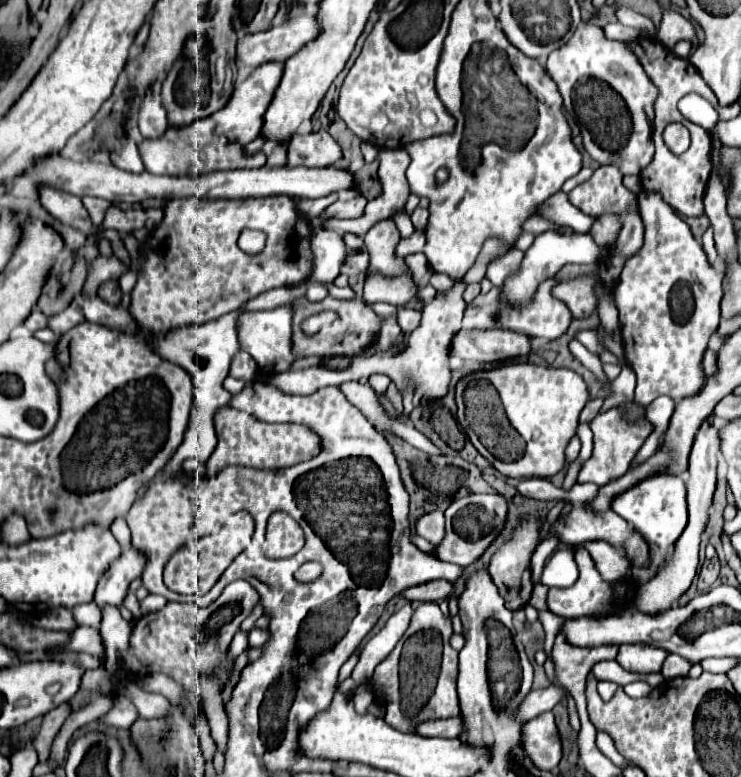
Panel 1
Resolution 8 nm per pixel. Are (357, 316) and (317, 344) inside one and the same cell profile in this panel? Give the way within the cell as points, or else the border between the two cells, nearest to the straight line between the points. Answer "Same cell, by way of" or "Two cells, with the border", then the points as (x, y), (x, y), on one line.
Same cell, by way of (340, 335)

